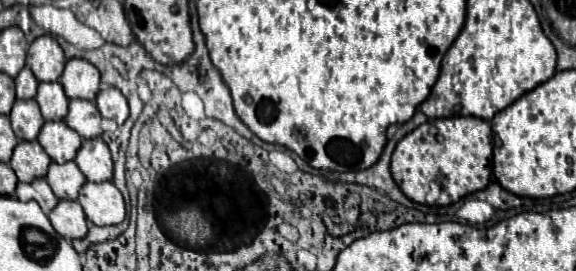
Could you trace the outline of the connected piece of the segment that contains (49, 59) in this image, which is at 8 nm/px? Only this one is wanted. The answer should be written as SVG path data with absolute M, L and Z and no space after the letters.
M40 36L30 44L26 64L30 64L38 82L56 82L64 70L66 58L54 38Z

